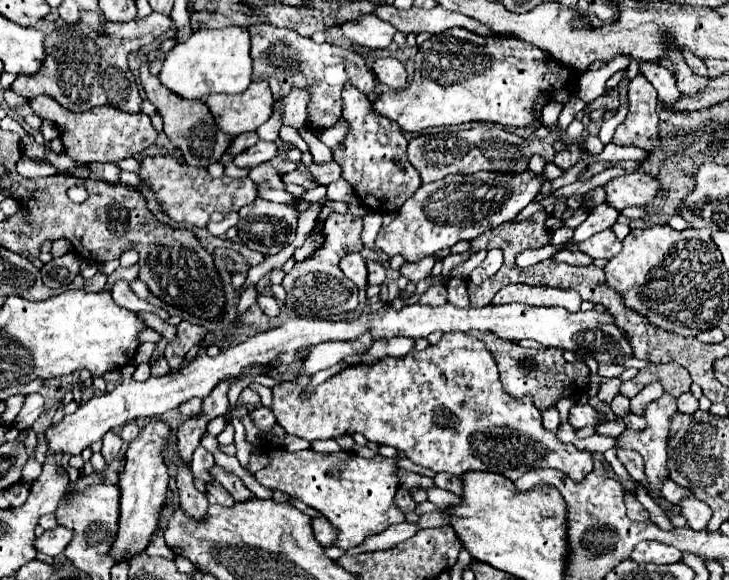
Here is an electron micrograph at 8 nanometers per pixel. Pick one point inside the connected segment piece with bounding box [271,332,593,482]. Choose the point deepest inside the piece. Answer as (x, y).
(444, 408)

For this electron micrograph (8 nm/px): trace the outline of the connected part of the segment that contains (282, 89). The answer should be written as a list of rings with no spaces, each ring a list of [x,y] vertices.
[[[251,24],[247,30],[251,36],[253,80],[257,82],[263,78],[269,82],[275,100],[287,96],[291,88],[307,88],[311,92],[307,126],[313,130],[331,128],[341,118],[341,90],[345,84],[353,84],[365,94],[371,94],[375,88],[375,76],[367,70],[365,60],[355,50],[343,50],[327,42],[317,44],[289,28],[277,28],[271,24]]]

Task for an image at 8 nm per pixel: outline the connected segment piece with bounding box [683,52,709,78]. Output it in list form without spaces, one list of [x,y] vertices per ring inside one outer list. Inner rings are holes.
[[[683,52],[683,58],[685,58],[685,62],[689,64],[689,68],[691,68],[695,74],[699,74],[699,76],[703,76],[703,78],[707,78],[707,76],[709,76],[709,74],[707,74],[707,66],[703,64],[703,60],[701,60],[701,58],[693,56],[691,52]]]

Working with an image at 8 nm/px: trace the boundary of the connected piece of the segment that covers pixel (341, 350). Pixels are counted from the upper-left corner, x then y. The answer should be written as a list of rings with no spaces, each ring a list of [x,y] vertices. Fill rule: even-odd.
[[[361,336],[355,342],[327,342],[327,344],[319,344],[313,346],[311,352],[305,356],[305,366],[303,372],[307,376],[313,376],[319,370],[331,368],[333,364],[347,360],[347,358],[355,358],[363,352],[367,352],[371,348],[371,340],[369,336]]]

